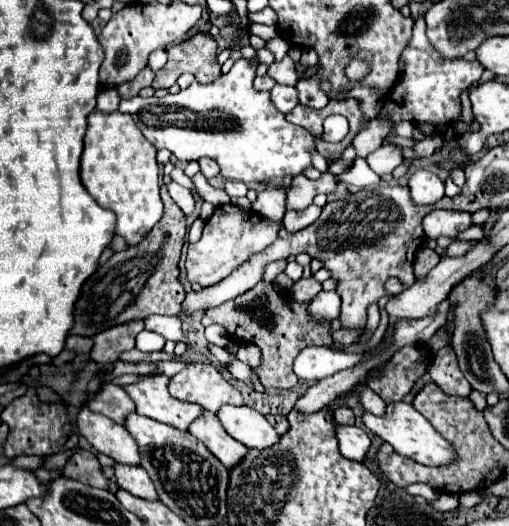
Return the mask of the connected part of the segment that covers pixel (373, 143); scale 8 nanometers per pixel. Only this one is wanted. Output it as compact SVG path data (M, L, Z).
M376 117L376 119L372 119L370 127L368 127L366 131L360 131L360 133L354 137L352 145L354 145L354 149L358 149L358 157L366 157L366 155L370 155L372 151L376 151L376 149L382 145L382 137L388 135L388 131L386 131L386 121L384 121L384 119L386 119L386 117Z

